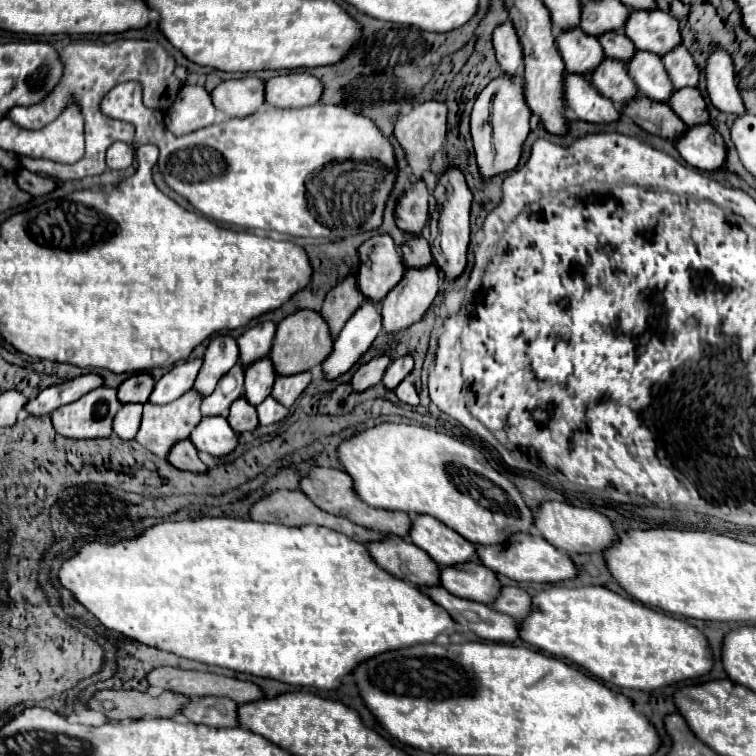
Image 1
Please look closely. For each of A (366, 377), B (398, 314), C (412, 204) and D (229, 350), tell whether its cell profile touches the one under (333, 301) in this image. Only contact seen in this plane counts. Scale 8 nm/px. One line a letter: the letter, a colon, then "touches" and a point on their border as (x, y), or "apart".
A: apart
B: apart
C: apart
D: apart

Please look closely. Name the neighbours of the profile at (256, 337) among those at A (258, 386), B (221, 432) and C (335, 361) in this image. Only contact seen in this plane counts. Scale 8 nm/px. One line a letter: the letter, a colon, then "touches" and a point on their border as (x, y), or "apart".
A: touches (257, 359)
B: apart
C: apart

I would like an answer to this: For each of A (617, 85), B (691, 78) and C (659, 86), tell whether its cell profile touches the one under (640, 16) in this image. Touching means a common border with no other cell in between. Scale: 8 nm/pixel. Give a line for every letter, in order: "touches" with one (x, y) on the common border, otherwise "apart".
A: apart
B: touches (671, 49)
C: touches (649, 51)

